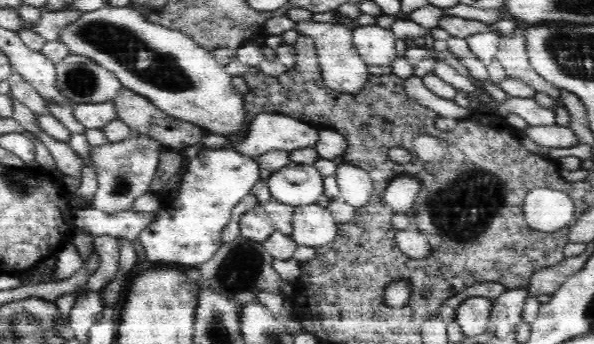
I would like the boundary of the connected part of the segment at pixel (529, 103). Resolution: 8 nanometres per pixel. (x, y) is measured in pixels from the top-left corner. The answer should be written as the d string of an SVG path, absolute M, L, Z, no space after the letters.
M509 97L505 103L501 103L494 112L501 117L515 114L525 120L528 126L556 125L554 108L545 109L531 97Z

